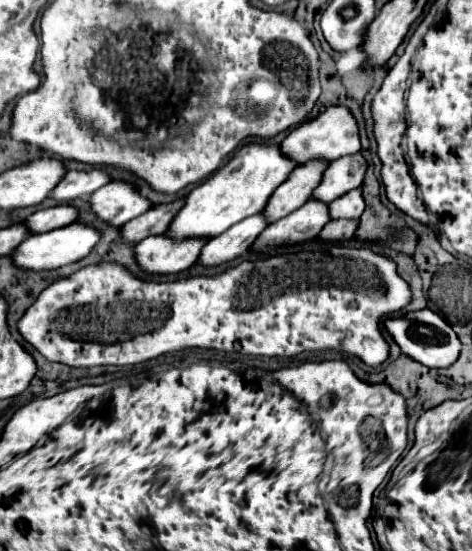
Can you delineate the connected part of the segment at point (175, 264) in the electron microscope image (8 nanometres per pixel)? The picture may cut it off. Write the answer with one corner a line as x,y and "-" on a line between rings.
165,235
147,237
135,245
135,257
147,275
175,275
189,269
207,239
171,239

